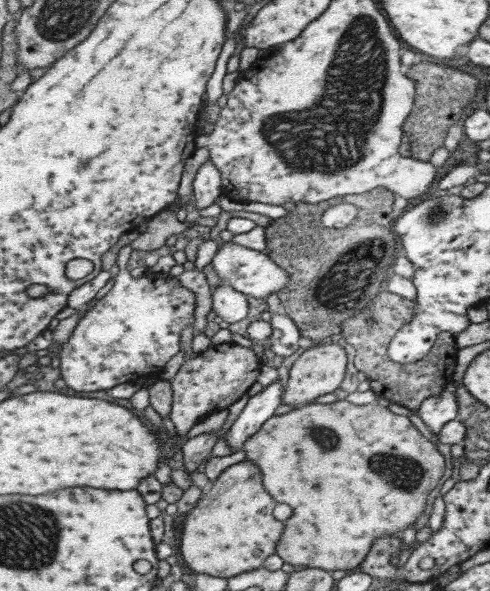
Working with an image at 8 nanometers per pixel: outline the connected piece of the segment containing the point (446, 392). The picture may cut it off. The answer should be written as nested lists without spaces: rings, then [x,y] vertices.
[[[449,382],[437,396],[431,396],[421,401],[417,416],[434,436],[439,436],[439,430],[455,419],[457,404],[455,404],[456,386]]]

